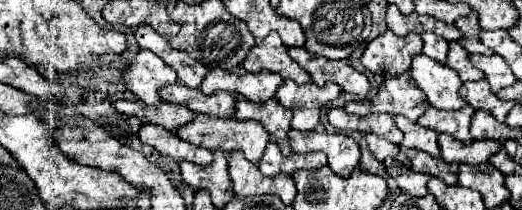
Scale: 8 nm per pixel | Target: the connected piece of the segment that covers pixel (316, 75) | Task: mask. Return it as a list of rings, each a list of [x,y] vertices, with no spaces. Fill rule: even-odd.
[[[289,49],[289,55],[311,75],[311,79],[323,87],[327,81],[337,83],[343,91],[365,97],[371,91],[369,79],[355,71],[347,61],[327,61],[325,57],[315,57],[307,49]]]

